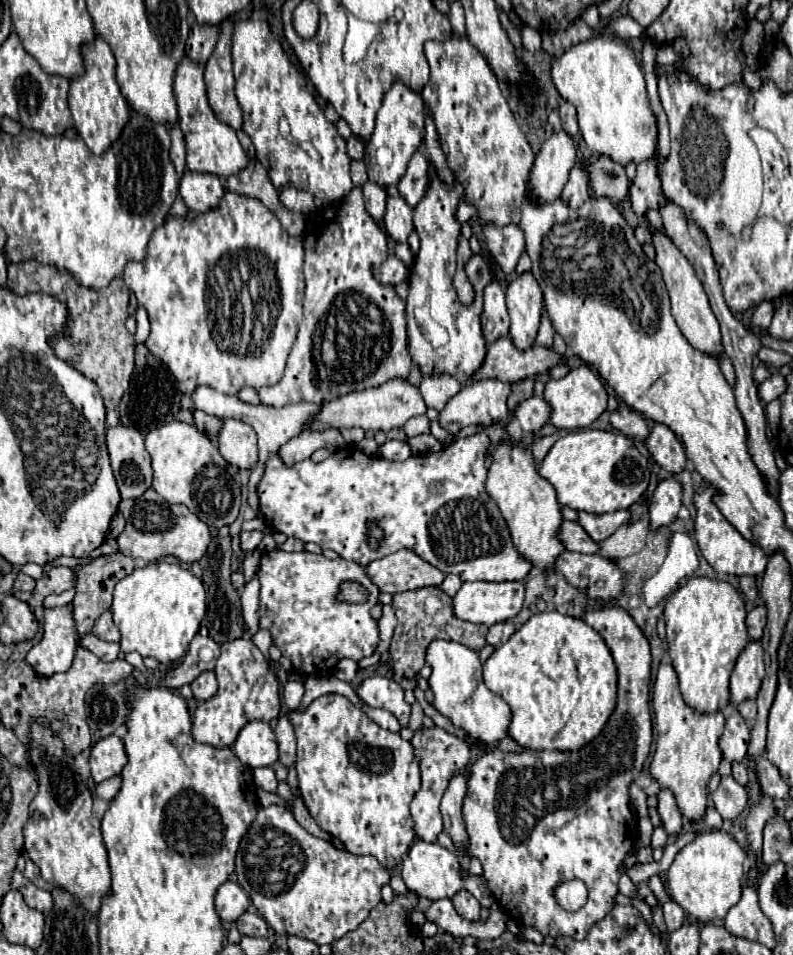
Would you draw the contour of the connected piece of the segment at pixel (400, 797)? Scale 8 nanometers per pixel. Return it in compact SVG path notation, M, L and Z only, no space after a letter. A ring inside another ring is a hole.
M329 693L313 699L305 711L289 711L289 721L297 737L297 777L301 797L315 819L315 823L345 843L353 855L373 855L385 869L393 869L401 863L411 843L415 841L413 819L409 803L421 787L419 765L409 741L399 733L381 729L361 709L357 709L347 697Z

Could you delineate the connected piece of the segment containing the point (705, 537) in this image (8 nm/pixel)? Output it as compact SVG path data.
M701 483L701 491L695 493L695 507L697 507L695 539L699 543L701 555L717 573L727 573L727 575L737 575L737 577L763 575L765 565L767 565L767 555L757 545L749 543L747 539L739 535L739 531L723 517L723 513L713 503L713 495L715 495L715 489L709 483Z

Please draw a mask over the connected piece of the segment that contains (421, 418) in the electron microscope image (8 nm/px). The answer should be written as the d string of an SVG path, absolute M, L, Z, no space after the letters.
M417 415L413 419L409 419L409 423L405 423L405 433L407 437L415 437L421 433L429 433L429 419L425 415Z

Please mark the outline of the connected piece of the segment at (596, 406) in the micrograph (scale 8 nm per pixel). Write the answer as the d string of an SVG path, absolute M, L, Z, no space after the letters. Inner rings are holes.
M585 363L581 367L577 367L577 369L571 369L559 381L547 381L545 399L551 405L549 423L559 427L559 429L583 429L583 427L589 427L607 409L607 389L603 385L603 381L599 379L599 375Z

